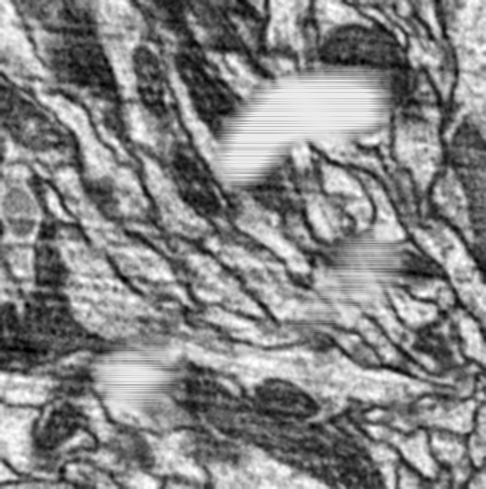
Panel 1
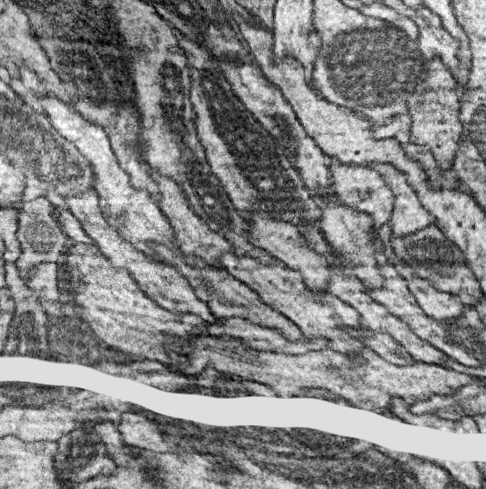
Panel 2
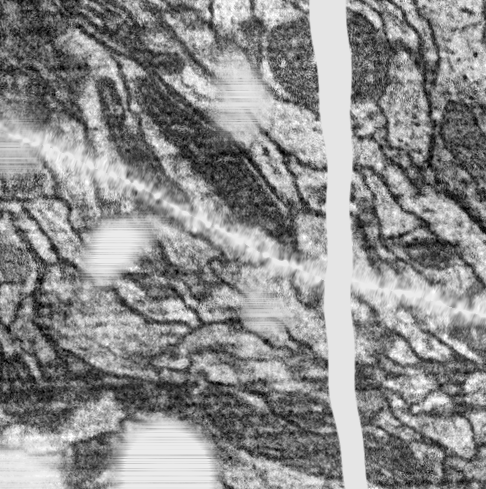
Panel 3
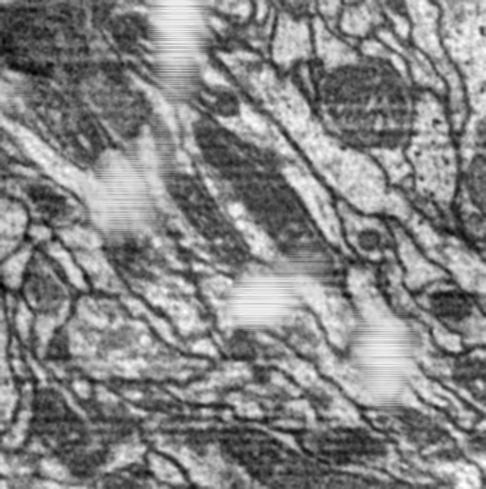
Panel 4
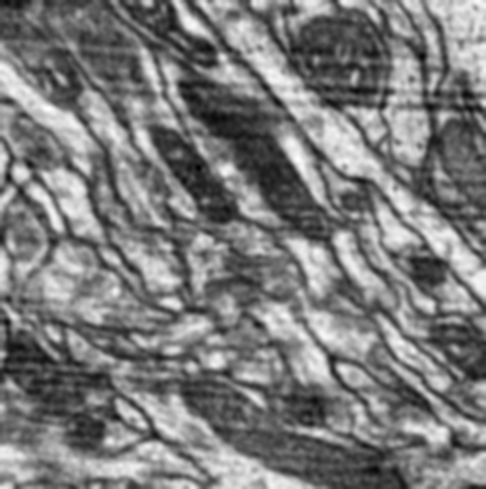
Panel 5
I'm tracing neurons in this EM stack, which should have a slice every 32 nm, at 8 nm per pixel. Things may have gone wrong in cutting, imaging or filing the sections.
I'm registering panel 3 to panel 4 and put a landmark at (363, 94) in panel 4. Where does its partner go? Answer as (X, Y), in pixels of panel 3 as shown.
(303, 49)

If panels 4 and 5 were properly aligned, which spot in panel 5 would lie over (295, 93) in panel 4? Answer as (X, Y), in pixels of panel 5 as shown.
(272, 43)

